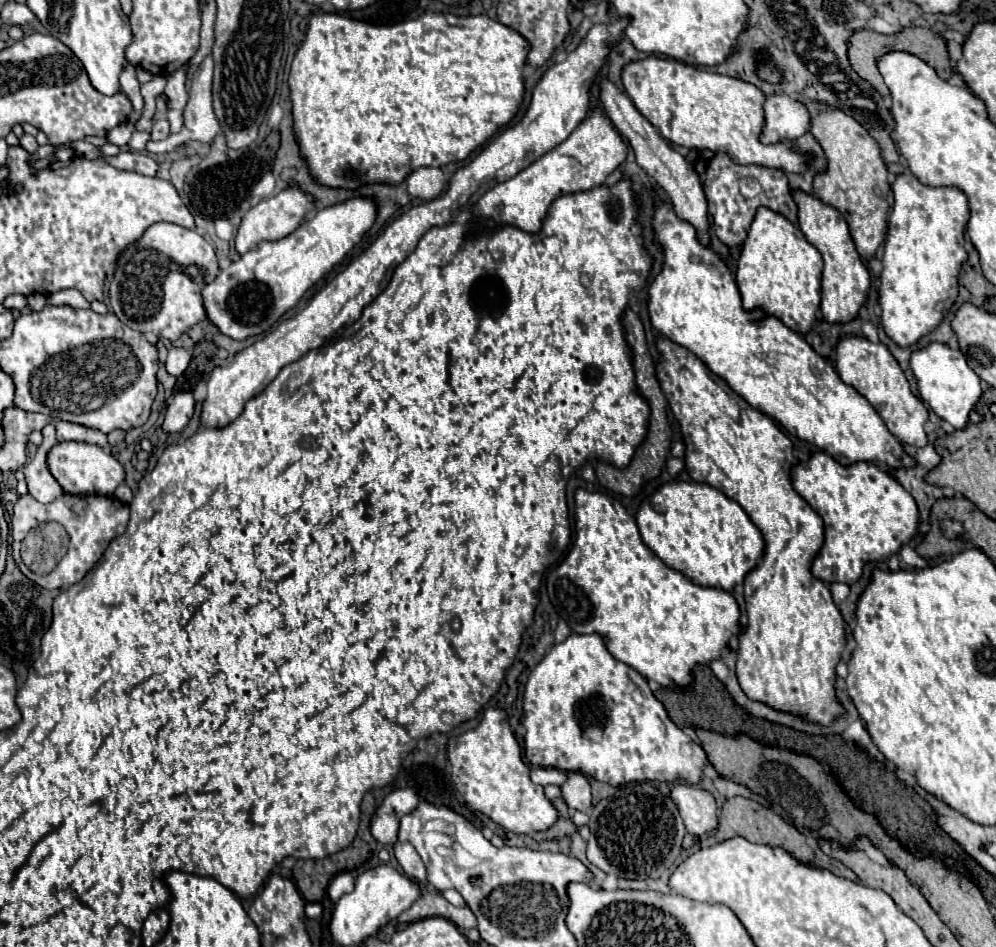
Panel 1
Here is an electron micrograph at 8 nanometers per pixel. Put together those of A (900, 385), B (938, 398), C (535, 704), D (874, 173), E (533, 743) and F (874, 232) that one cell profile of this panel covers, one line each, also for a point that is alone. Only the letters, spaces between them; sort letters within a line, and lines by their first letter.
A
B
C E
D F

